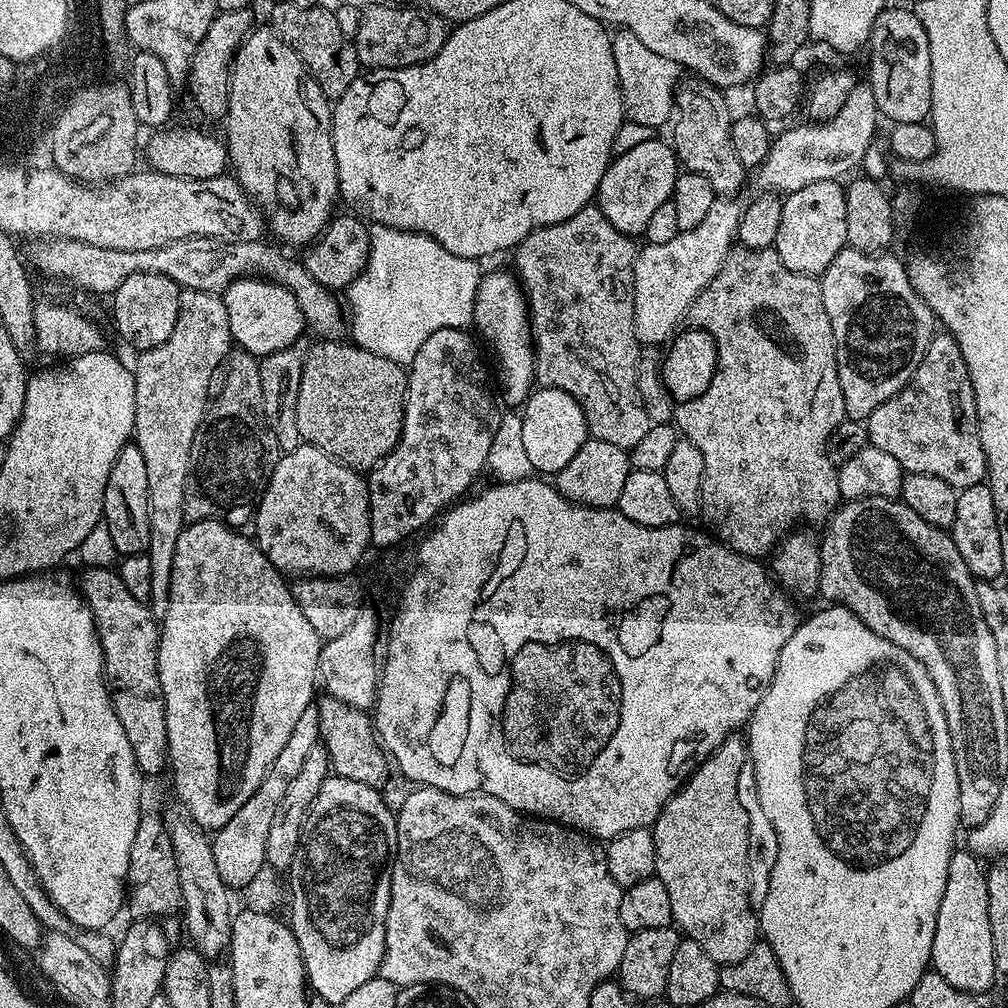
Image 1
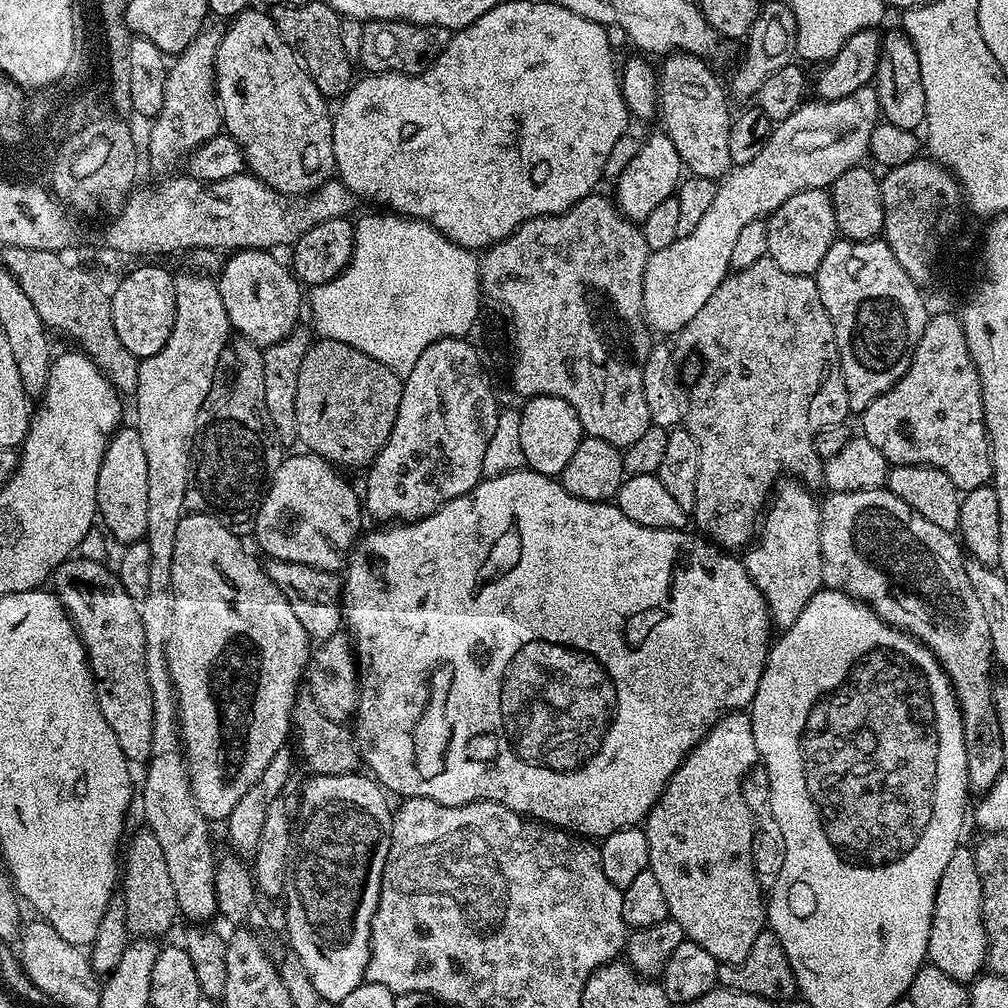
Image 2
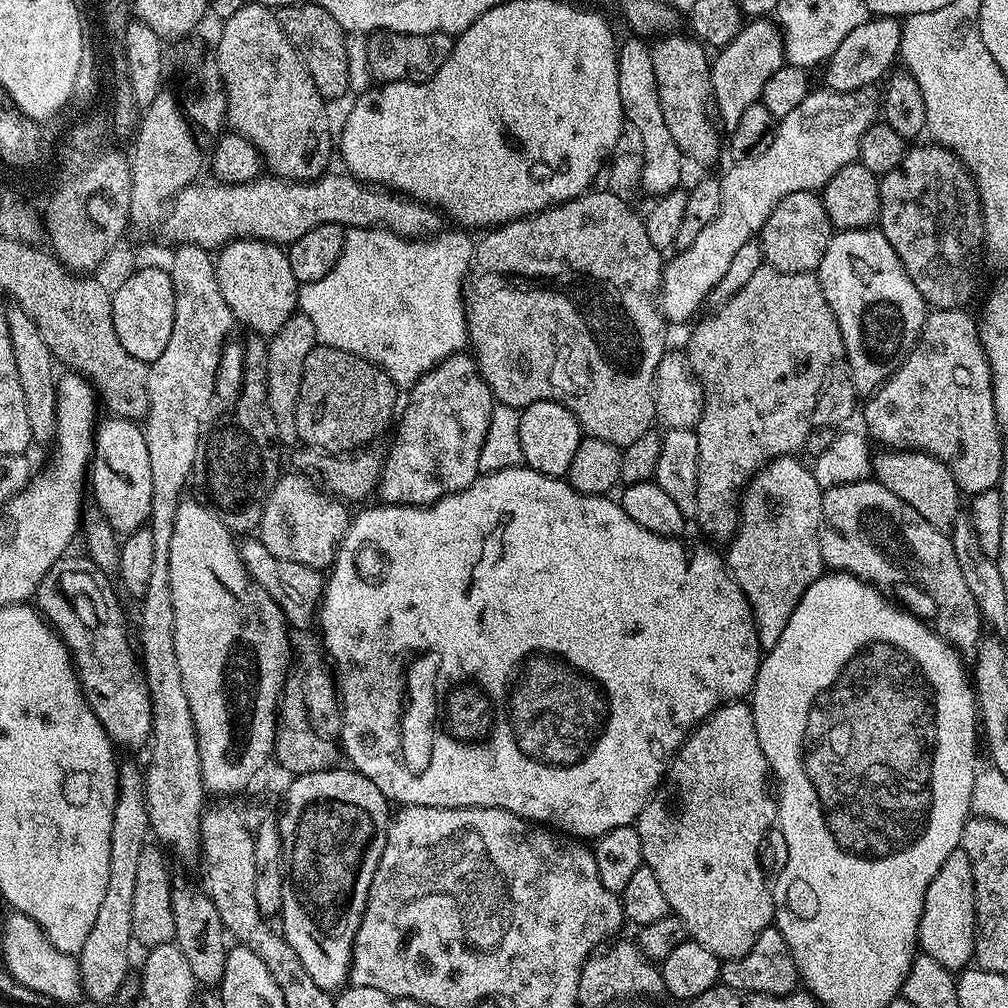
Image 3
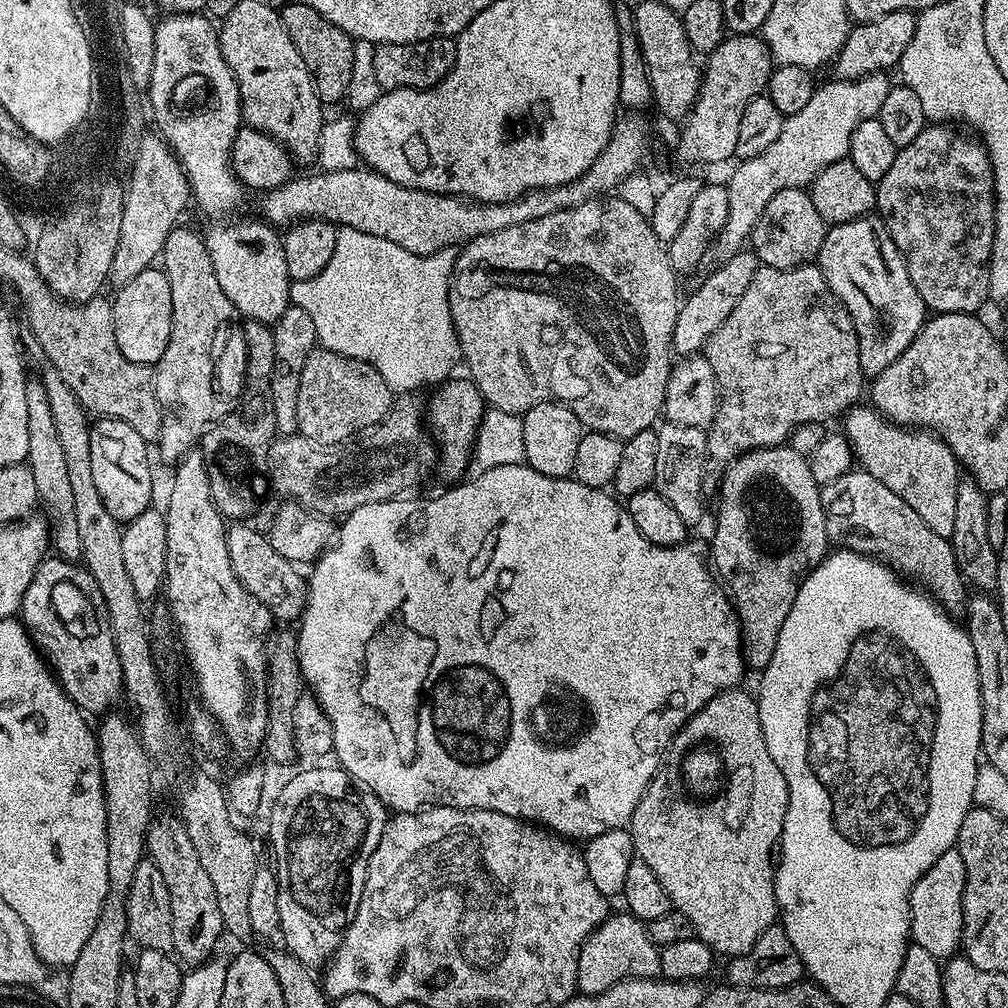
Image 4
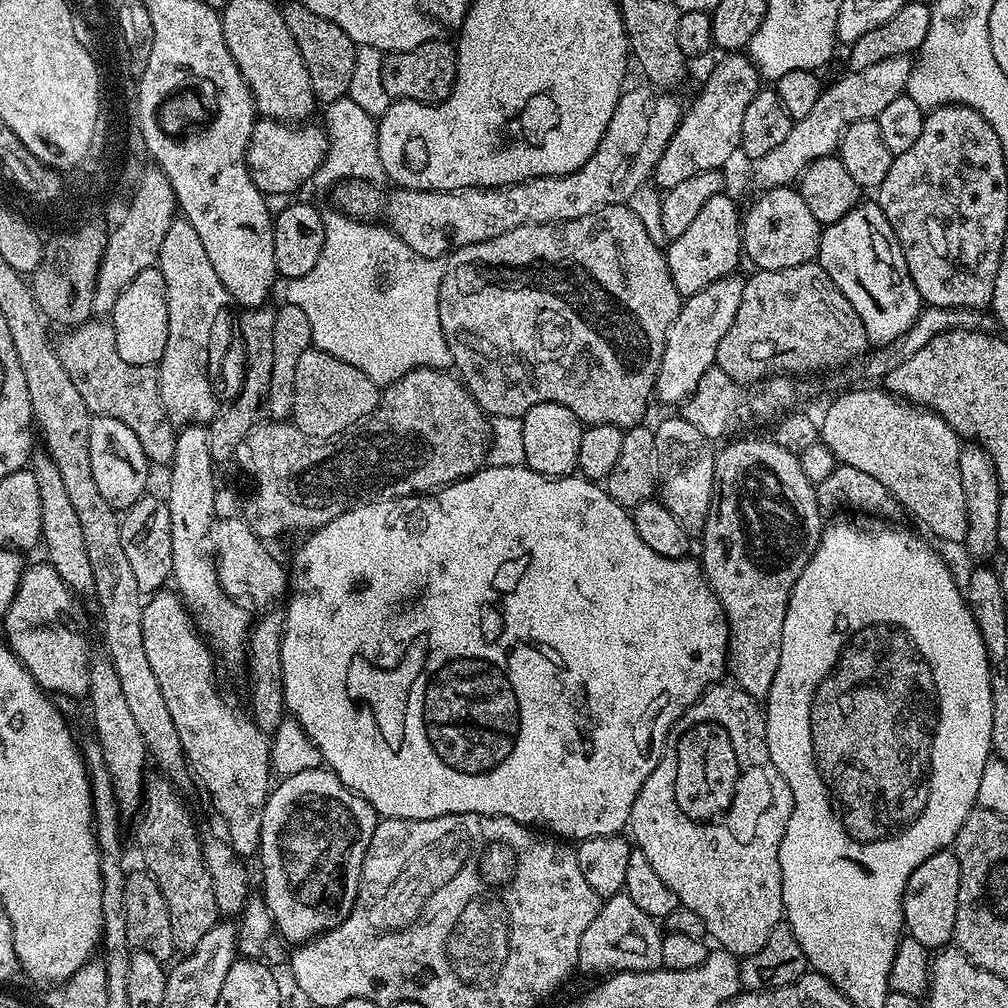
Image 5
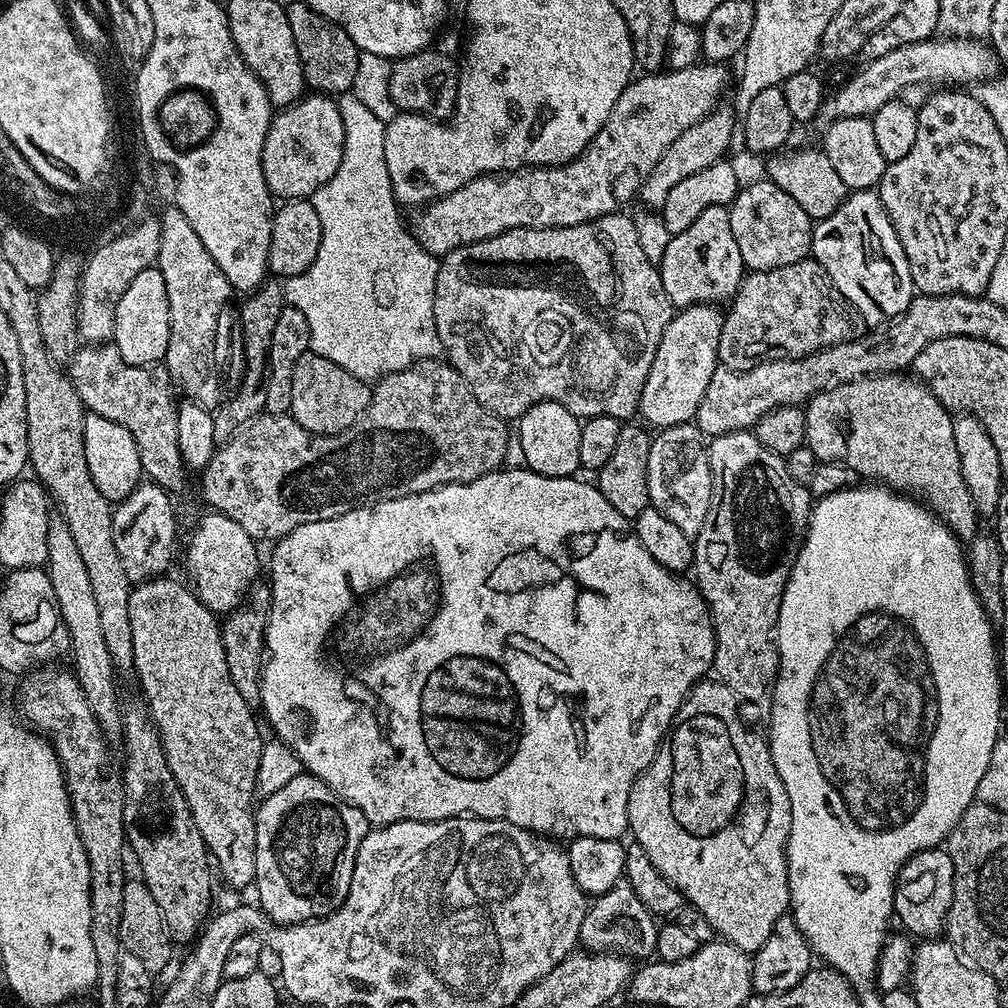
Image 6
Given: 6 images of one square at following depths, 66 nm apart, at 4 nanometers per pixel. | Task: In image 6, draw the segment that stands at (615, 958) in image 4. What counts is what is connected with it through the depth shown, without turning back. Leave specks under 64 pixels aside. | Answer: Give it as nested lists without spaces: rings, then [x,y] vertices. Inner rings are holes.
[[[622,879],[610,886],[606,894],[589,903],[586,918],[582,918],[580,944],[589,952],[614,952],[629,958],[648,958],[656,951],[657,927],[657,917],[638,902],[638,894],[634,894],[627,880]]]

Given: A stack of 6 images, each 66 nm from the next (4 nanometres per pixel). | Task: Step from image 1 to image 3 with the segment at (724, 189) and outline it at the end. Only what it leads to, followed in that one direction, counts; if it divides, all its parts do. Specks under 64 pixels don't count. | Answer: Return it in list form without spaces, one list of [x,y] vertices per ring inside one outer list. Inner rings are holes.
[[[672,34],[661,35],[657,39],[661,40],[657,44],[655,42],[651,45],[658,99],[661,102],[666,127],[680,147],[684,158],[689,161],[692,159],[696,164],[712,164],[720,156],[721,129],[710,111],[712,65],[709,53],[706,51],[705,45],[691,35],[668,35]]]

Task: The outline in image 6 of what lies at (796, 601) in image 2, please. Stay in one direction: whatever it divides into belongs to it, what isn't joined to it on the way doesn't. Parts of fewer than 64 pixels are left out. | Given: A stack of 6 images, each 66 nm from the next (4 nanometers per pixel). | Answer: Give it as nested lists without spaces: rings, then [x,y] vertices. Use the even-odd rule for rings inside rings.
[[[755,431],[711,437],[708,457],[712,493],[702,530],[694,537],[694,583],[706,602],[716,635],[716,653],[712,659],[715,675],[741,701],[756,704],[769,699],[776,673],[780,671],[780,655],[776,652],[778,610],[792,561],[804,543],[814,497],[788,473],[787,459],[766,450],[766,446],[758,442]]]

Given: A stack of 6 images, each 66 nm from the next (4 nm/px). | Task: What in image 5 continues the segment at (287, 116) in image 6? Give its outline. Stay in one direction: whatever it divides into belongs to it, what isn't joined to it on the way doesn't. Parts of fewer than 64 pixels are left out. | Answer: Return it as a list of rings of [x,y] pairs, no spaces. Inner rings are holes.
[[[257,119],[248,147],[248,169],[265,197],[288,196],[320,172],[320,163],[328,149],[328,134],[319,123],[312,123],[300,122],[293,126],[282,120]]]

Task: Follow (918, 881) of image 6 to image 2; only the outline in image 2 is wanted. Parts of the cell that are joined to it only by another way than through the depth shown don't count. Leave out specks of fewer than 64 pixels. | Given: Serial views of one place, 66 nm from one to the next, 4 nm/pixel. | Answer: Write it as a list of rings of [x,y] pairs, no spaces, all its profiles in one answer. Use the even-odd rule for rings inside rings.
[[[958,846],[942,870],[934,898],[934,914],[928,939],[928,960],[942,974],[961,982],[971,982],[985,971],[988,939],[982,922],[982,878],[978,878],[978,862],[971,847]]]

